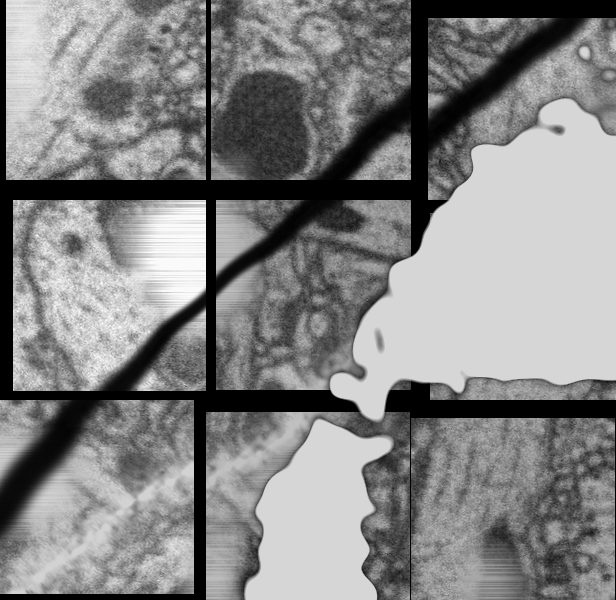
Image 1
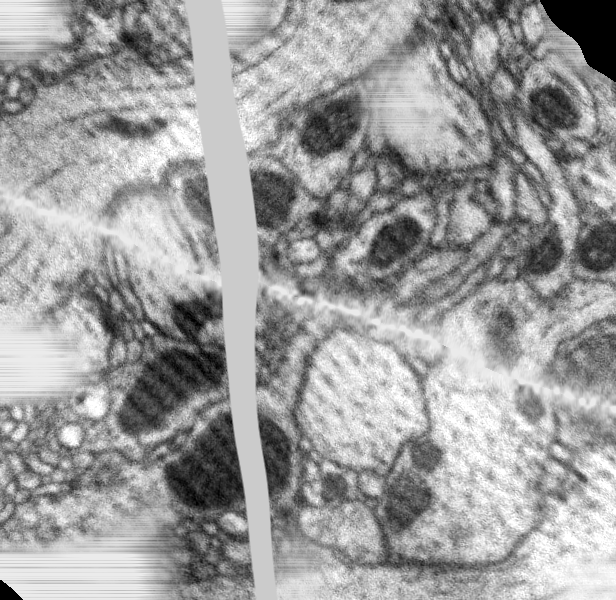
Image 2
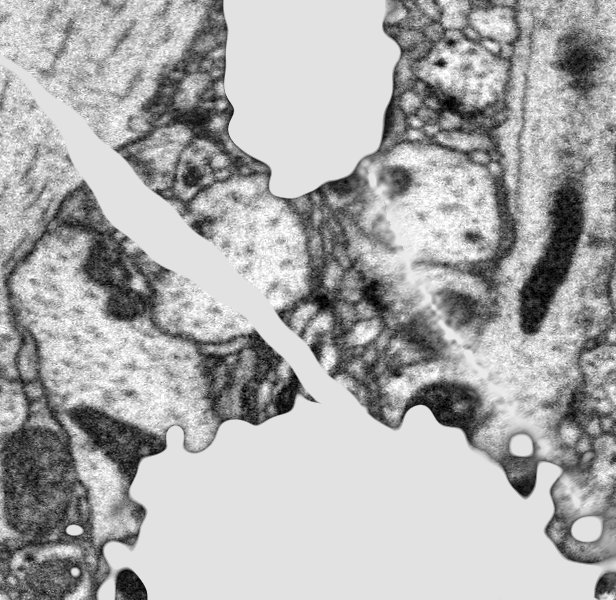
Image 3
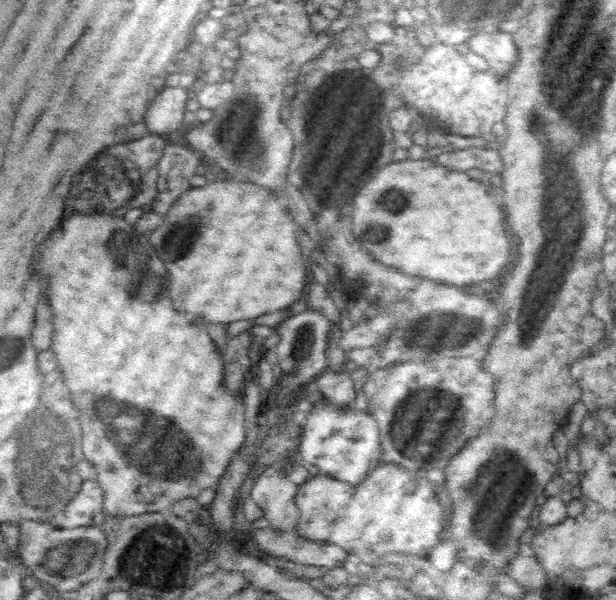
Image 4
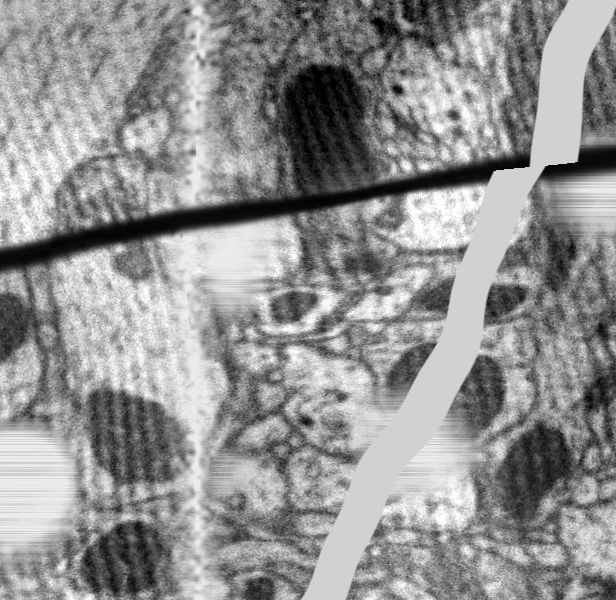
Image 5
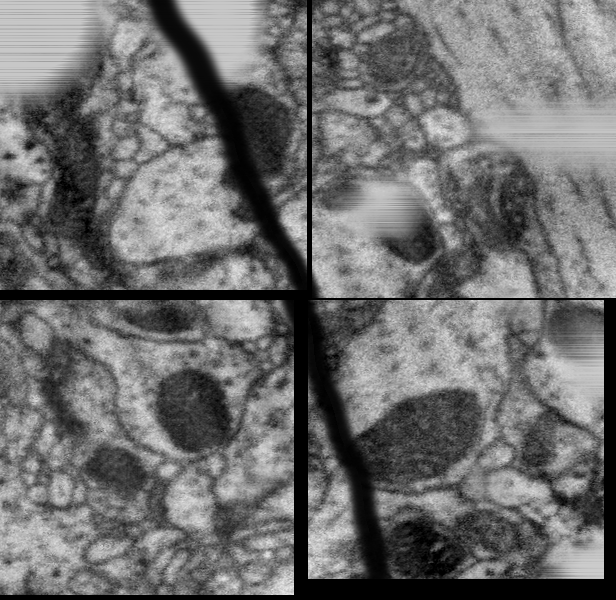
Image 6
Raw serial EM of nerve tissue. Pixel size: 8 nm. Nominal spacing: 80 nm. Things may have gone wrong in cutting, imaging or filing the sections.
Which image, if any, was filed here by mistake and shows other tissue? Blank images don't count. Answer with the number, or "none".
none

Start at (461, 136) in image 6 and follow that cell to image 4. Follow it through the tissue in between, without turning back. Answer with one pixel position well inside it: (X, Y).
(163, 116)

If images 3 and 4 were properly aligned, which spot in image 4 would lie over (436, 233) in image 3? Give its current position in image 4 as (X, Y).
(428, 252)

